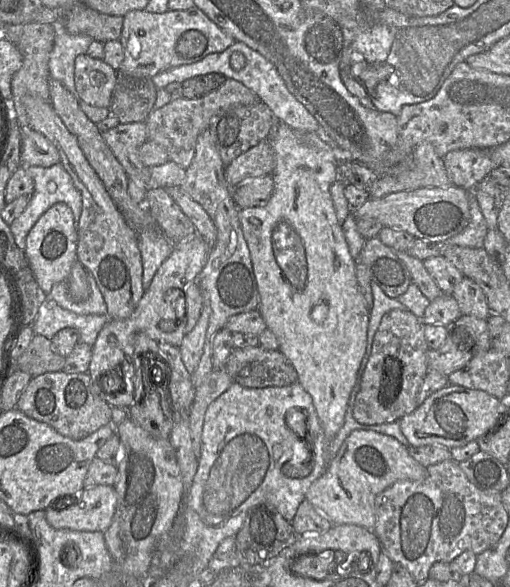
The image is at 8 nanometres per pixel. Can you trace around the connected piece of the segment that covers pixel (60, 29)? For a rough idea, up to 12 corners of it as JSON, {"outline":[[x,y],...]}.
{"outline":[[62,21],[49,56],[49,75],[76,95],[74,64],[94,39],[67,32]]}

